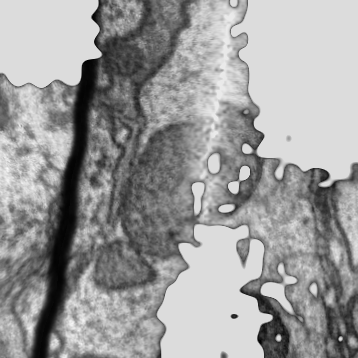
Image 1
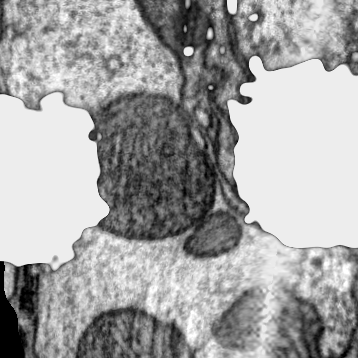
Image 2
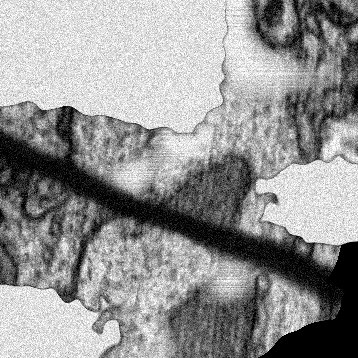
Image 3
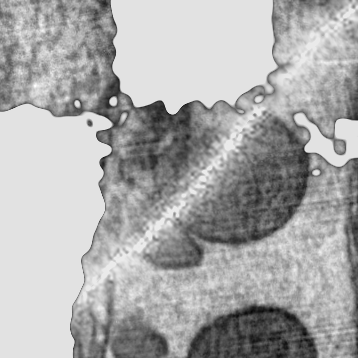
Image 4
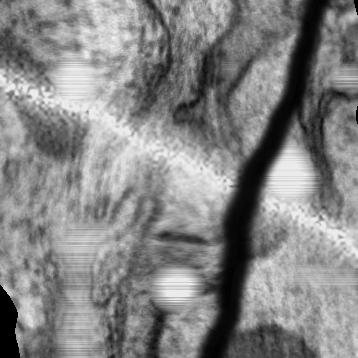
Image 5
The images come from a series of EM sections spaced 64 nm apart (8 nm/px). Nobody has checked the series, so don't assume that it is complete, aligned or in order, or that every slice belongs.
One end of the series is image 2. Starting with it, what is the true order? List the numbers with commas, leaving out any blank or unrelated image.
2, 4, 1, 5, 3

